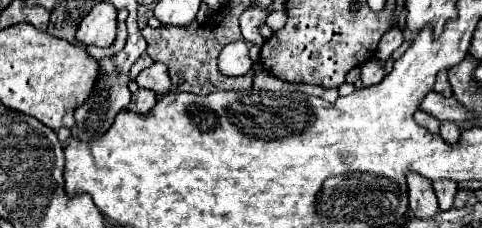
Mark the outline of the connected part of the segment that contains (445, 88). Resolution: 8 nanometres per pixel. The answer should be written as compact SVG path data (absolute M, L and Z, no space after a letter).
M441 70L441 72L437 74L437 82L435 82L435 88L433 88L433 90L439 92L439 94L443 94L443 96L451 96L451 94L453 94L451 84L449 84L449 80L447 80L447 70Z

